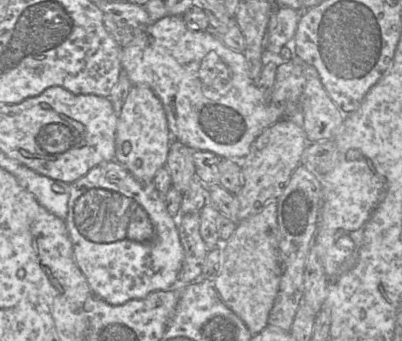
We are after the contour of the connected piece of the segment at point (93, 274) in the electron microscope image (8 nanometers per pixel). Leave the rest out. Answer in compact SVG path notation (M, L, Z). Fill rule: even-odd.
M117 161L95 166L70 184L65 222L78 267L92 293L108 304L144 298L178 280L184 258L178 218L168 213L153 182L141 182Z

